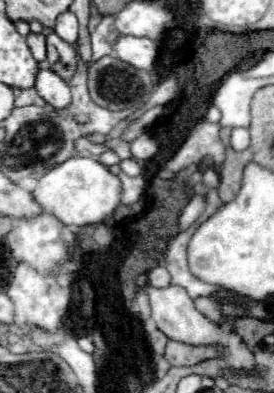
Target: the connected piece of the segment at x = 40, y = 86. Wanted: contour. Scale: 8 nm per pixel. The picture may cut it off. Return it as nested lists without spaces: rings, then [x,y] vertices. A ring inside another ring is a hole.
[[[40,69],[34,89],[54,109],[66,109],[72,101],[70,85],[62,81],[62,77],[58,77],[52,69]]]

